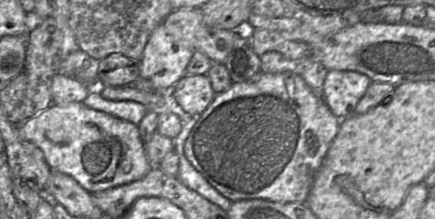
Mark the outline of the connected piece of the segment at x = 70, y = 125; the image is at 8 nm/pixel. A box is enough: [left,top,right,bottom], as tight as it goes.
[19,102,152,193]

